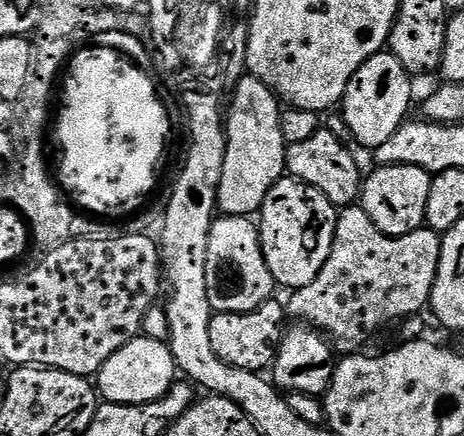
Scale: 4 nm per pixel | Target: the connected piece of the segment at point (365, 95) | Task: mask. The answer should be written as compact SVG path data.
M382 53L373 55L363 64L355 73L355 77L351 77L351 81L345 90L345 97L341 100L339 107L345 116L347 125L351 129L354 140L369 149L376 149L379 145L383 145L383 141L387 141L387 137L391 137L391 133L395 133L395 129L399 129L401 124L406 122L409 111L409 102L413 99L413 83L408 71L403 69L401 62L396 59L392 53Z

